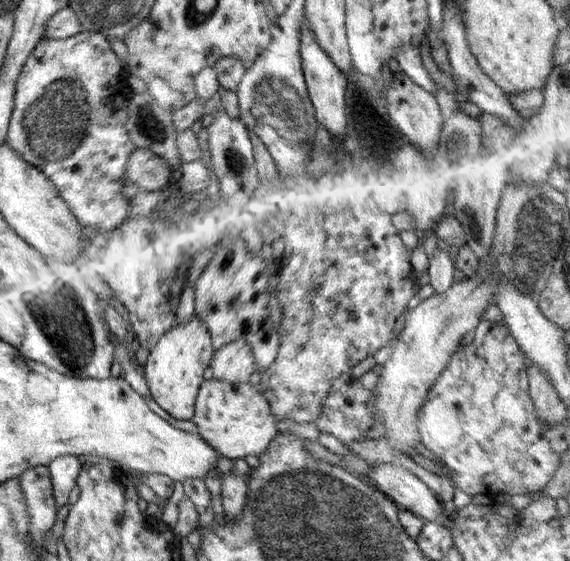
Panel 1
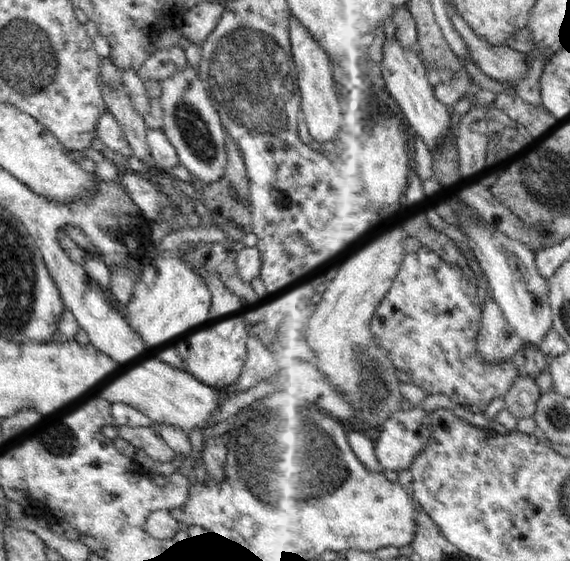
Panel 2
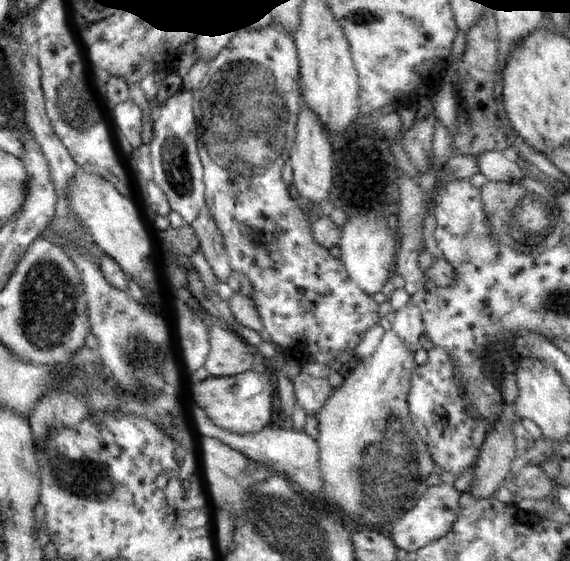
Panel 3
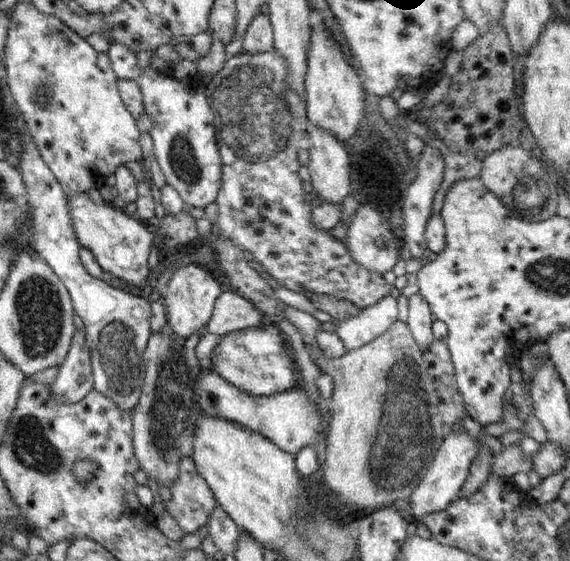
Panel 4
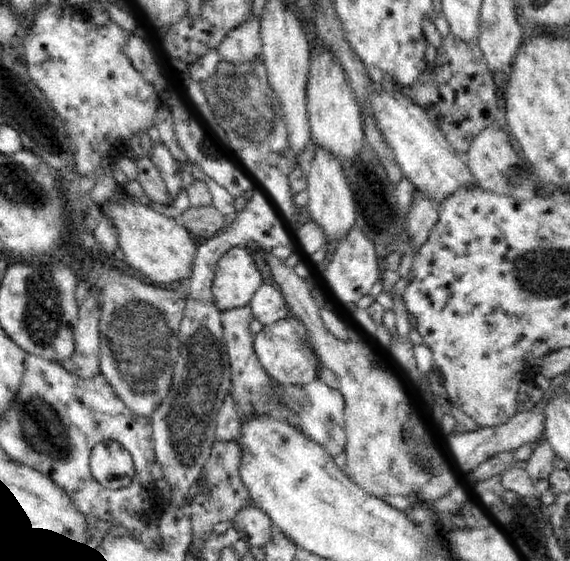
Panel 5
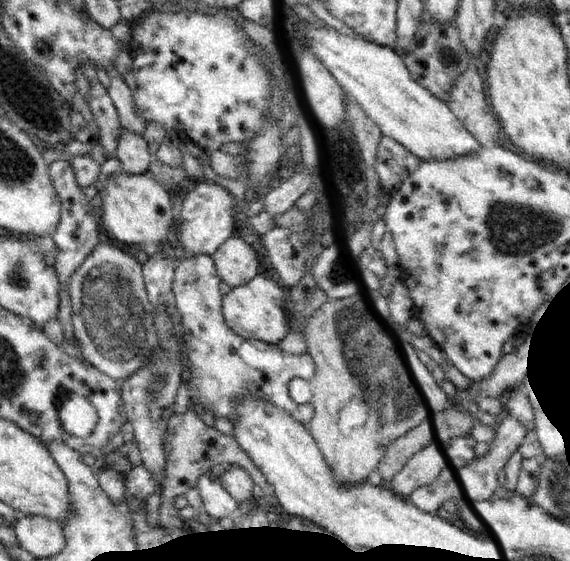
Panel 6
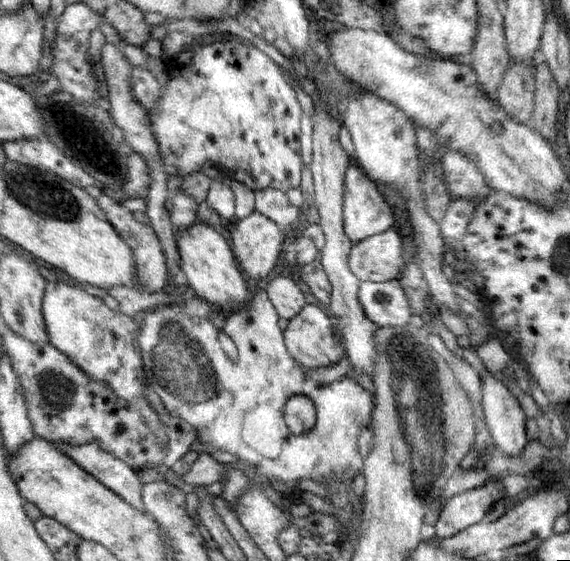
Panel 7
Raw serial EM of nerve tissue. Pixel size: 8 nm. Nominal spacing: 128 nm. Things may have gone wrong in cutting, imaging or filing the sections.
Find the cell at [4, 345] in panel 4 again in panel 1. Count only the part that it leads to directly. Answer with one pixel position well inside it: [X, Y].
[69, 331]

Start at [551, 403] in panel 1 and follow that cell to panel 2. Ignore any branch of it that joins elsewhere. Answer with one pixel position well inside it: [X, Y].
[499, 341]

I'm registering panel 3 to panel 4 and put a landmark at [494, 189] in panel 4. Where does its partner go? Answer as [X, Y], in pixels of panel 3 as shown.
[491, 205]

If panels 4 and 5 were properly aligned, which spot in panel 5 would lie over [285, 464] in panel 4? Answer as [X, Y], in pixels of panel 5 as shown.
[314, 446]

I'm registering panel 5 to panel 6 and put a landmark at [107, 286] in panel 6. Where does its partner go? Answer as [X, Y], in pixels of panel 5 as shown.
[137, 327]

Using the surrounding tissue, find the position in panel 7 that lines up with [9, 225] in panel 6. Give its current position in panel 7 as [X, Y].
[67, 262]

